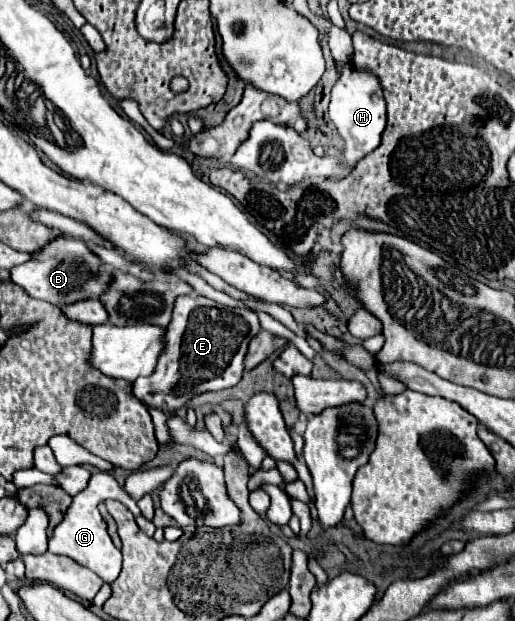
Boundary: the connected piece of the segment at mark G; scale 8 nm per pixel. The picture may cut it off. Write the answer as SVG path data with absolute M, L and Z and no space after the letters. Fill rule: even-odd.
M97 472L97 474L91 476L89 486L85 488L85 492L73 496L73 504L69 506L63 522L53 530L53 538L49 540L49 552L73 558L81 566L87 566L89 570L99 574L107 584L111 584L121 572L121 552L115 548L113 540L109 538L107 526L105 526L105 522L99 514L99 508L97 508L107 498L115 498L115 500L123 503L135 517L142 516L137 502L131 500L121 490L121 486L117 484L117 480L113 478L111 472ZM97 490L99 490L99 494L97 494Z

